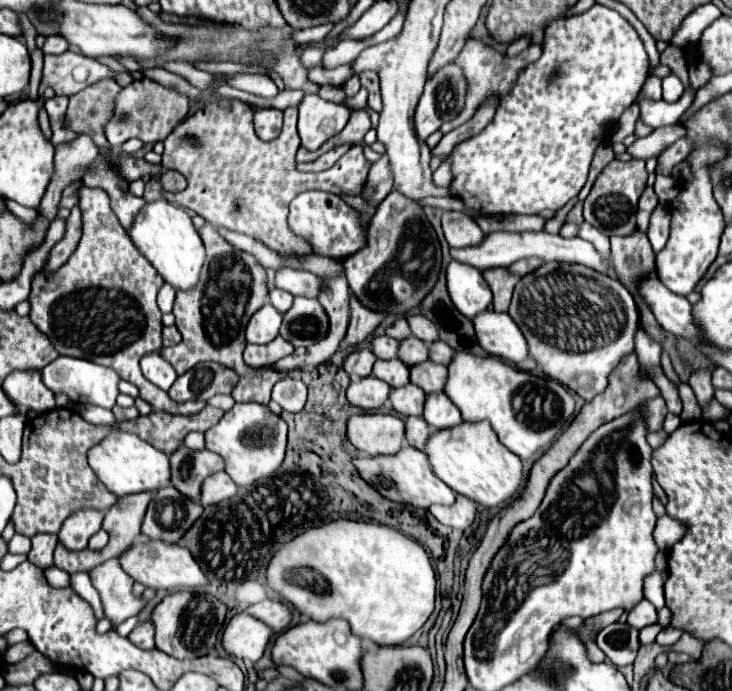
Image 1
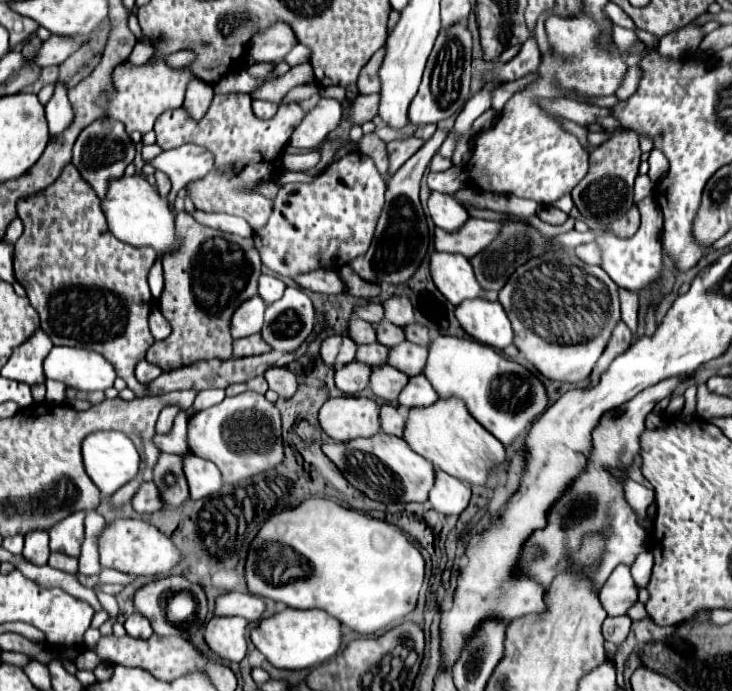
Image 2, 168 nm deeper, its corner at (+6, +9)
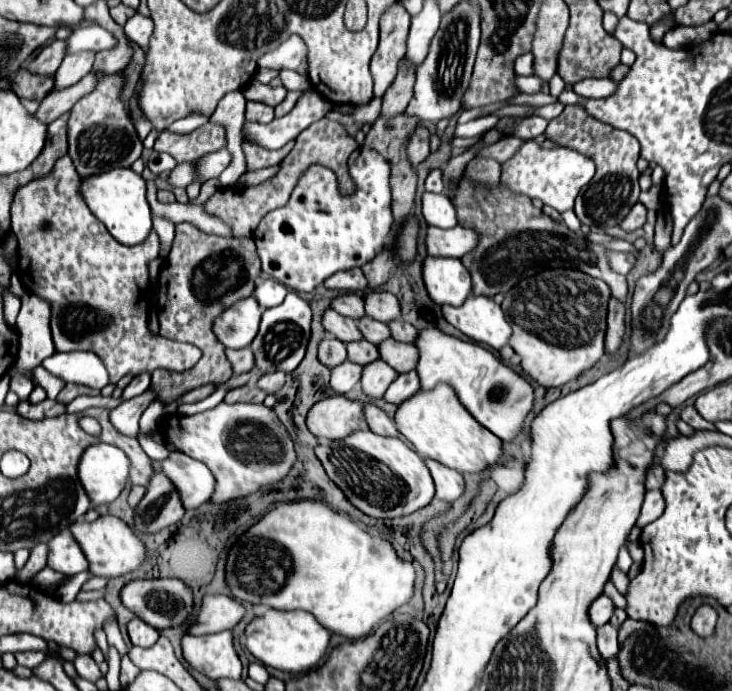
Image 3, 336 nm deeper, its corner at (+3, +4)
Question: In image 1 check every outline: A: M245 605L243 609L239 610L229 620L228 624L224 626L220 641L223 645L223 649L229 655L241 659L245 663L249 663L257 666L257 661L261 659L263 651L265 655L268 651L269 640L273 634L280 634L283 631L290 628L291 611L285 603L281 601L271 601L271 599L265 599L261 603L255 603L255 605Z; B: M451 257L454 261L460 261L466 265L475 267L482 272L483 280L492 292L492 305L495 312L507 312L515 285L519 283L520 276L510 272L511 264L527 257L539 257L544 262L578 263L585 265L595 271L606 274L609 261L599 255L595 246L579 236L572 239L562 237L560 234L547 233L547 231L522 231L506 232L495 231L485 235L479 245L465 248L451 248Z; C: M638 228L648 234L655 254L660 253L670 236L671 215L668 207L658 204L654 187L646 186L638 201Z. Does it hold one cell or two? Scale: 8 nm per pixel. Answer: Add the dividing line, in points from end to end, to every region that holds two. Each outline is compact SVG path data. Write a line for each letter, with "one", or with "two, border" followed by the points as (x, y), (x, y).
A: two, border (242, 609), (264, 622), (270, 628), (272, 634)
B: two, border (509, 268), (497, 266), (481, 271)
C: two, border (657, 203), (649, 215), (646, 231)

